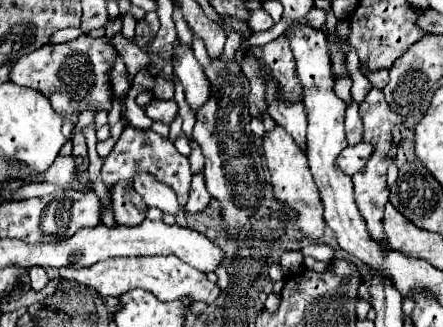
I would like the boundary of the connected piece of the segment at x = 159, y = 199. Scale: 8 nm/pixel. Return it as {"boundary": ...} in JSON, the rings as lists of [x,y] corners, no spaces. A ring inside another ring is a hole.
{"boundary":[[[149,172],[135,174],[133,188],[137,190],[137,194],[141,194],[141,198],[145,200],[147,206],[159,208],[161,212],[167,212],[167,214],[173,214],[173,216],[179,212],[175,192],[169,186],[157,182]]]}

